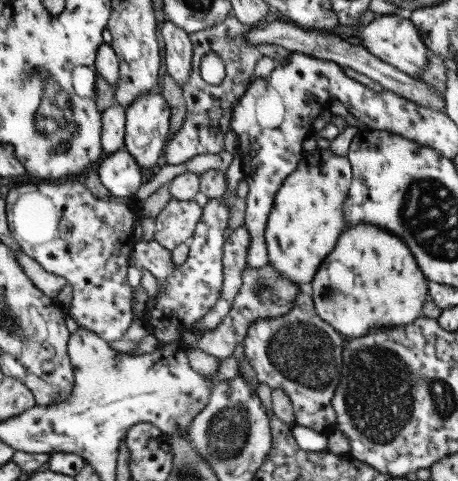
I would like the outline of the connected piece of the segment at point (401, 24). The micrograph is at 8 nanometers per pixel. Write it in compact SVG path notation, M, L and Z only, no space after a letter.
M395 14L378 15L374 21L360 27L359 33L353 41L362 45L381 61L398 68L408 76L415 78L421 76L421 72L427 68L429 48L410 19L402 19Z

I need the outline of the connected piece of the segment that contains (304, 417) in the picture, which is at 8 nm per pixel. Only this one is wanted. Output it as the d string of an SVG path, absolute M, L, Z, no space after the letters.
M304 284L301 286L301 293L296 297L295 306L293 304L288 314L255 320L247 330L244 355L256 372L259 384L267 384L272 390L285 390L292 402L295 426L312 429L328 436L337 429L337 414L331 402L341 377L344 338L318 316L311 294L311 285Z

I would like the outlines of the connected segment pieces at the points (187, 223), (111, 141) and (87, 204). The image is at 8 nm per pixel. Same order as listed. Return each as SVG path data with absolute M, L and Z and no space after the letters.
M170 200L154 218L156 232L153 240L170 252L182 243L189 243L202 217L202 210L194 201Z
M114 102L101 112L101 145L104 155L124 149L125 145L125 108Z
M78 178L18 185L9 190L5 202L8 228L20 250L36 260L46 272L62 276L72 285L73 299L68 315L108 344L123 340L135 319L132 309L135 288L128 285L127 271L128 257L136 244L134 224L140 219L141 204L133 197L124 200L113 194L108 198L96 198Z

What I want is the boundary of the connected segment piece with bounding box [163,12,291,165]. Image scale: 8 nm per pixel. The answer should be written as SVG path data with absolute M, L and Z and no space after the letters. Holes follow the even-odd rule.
M270 12L261 21L249 25L242 24L234 14L230 14L222 22L213 24L201 31L189 33L190 40L193 44L192 70L190 71L191 75L188 82L185 82L182 86L186 105L186 118L182 126L176 131L176 134L173 134L172 138L165 145L165 156L163 160L166 164L182 164L199 154L218 154L224 150L224 135L231 130L231 120L235 104L244 96L249 84L254 79L253 74L256 63L261 58L269 56L274 61L275 66L280 66L281 62L285 62L285 58L288 58L291 53L289 50L273 44L249 45L249 42L245 39L245 32L248 32L251 28L255 26L266 26L277 19L283 20L282 16L278 18L276 14ZM208 53L216 53L225 62L225 77L218 85L208 84L200 76L201 58Z

